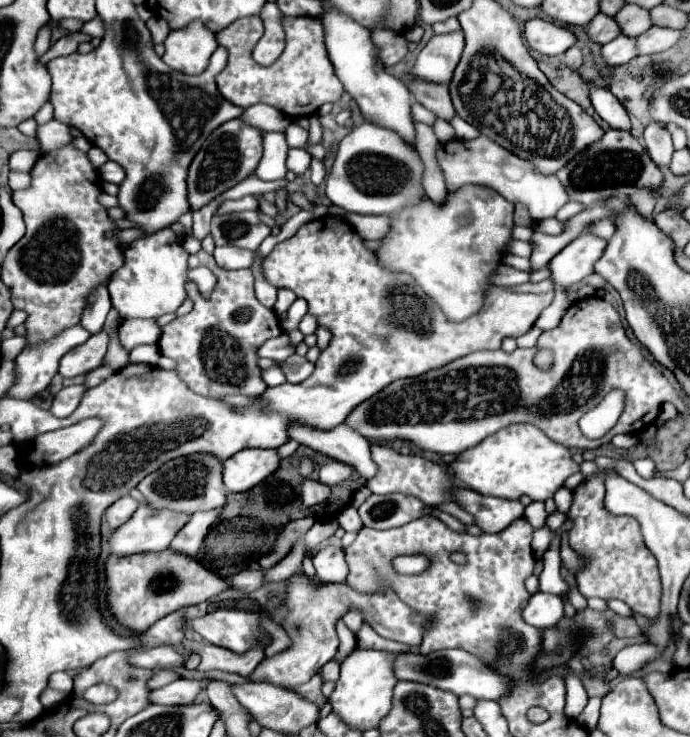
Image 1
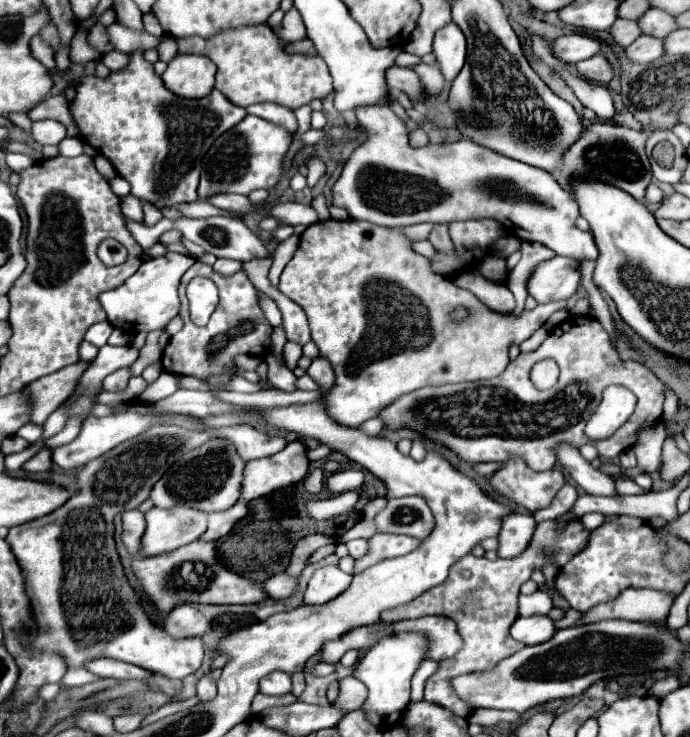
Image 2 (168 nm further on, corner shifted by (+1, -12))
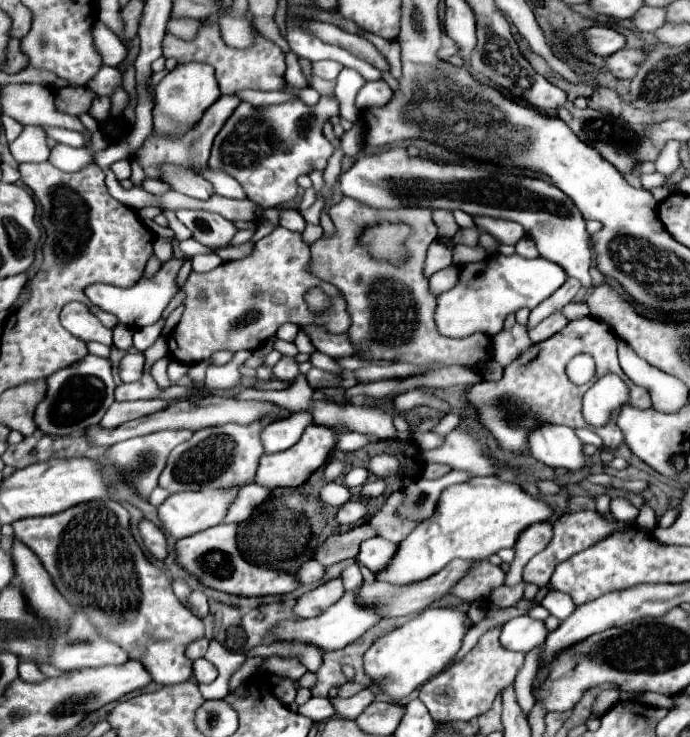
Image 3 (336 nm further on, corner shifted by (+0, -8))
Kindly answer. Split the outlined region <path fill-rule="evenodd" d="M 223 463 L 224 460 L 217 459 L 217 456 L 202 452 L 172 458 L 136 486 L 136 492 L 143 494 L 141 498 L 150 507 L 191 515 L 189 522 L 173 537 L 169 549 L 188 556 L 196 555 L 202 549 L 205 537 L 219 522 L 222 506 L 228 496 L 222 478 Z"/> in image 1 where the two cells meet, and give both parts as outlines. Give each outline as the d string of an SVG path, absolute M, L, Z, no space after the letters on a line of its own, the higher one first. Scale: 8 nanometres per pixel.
M202 452L172 458L143 478L136 486L136 492L143 494L141 498L149 503L150 507L161 510L193 515L196 512L222 508L228 496L222 478L223 463L224 460L217 459L217 456Z
M216 508L193 513L189 522L173 537L169 549L188 556L196 555L198 550L202 549L205 537L219 522L221 512L222 508Z

